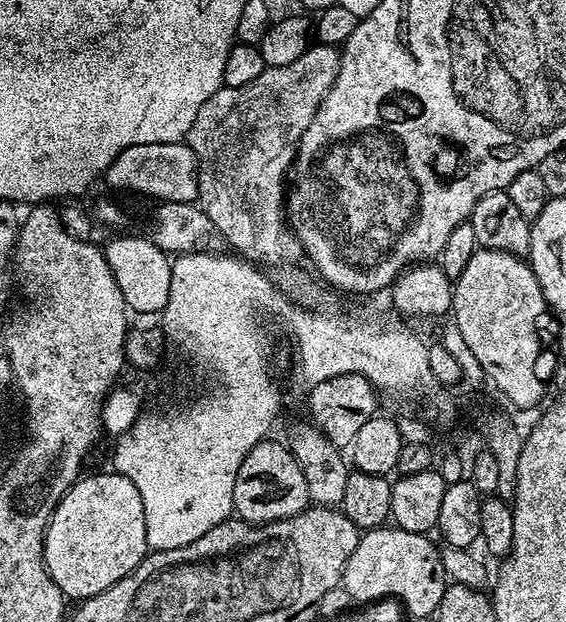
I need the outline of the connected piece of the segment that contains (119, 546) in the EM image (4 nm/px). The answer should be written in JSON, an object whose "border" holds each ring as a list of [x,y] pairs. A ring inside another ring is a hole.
{"border":[[[117,473],[79,478],[64,493],[46,526],[44,557],[52,581],[70,601],[104,593],[128,577],[148,554],[144,529],[144,501],[128,477]]]}

